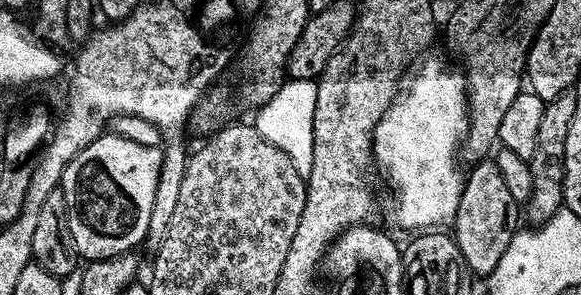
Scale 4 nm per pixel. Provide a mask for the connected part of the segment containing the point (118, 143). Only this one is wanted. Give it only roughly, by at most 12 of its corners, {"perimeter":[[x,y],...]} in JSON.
{"perimeter":[[97,136],[60,190],[83,261],[137,249],[162,148]]}

